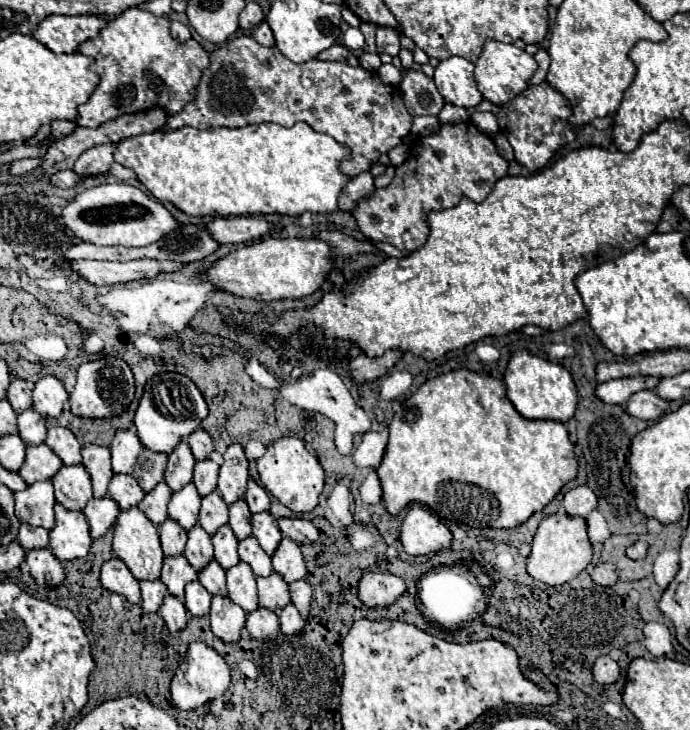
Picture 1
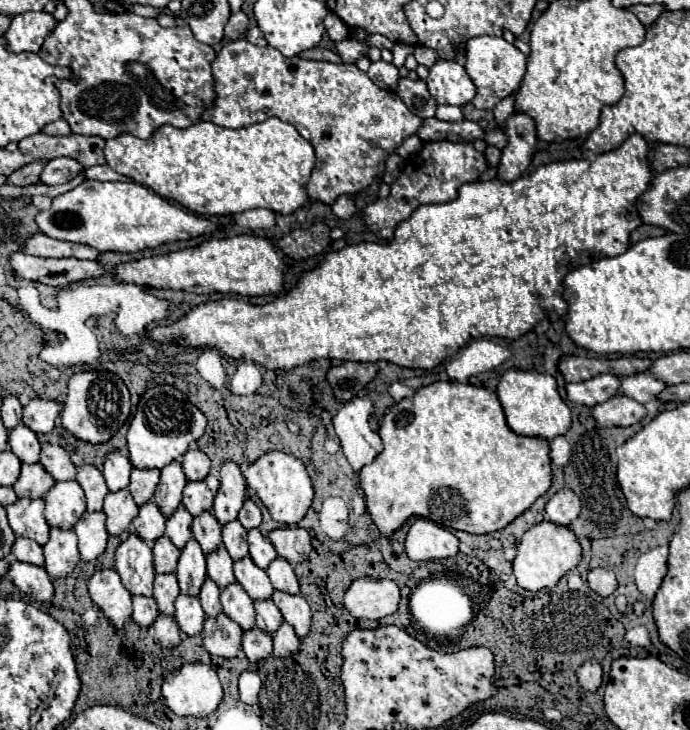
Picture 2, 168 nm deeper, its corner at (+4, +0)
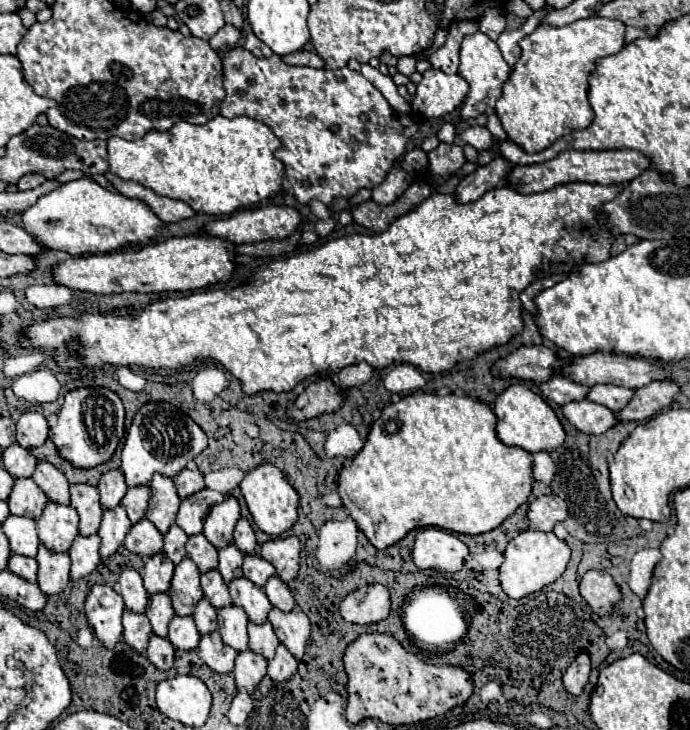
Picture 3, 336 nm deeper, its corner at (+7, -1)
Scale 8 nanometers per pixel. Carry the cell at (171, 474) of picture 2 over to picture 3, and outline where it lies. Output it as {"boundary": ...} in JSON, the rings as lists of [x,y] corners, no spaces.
{"boundary":[[[155,474],[149,488],[151,488],[151,498],[149,498],[149,510],[145,518],[151,520],[161,534],[165,534],[177,518],[181,500],[177,496],[173,480],[165,474]]]}

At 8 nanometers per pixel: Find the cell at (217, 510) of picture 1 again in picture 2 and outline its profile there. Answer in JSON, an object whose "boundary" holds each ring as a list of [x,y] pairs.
{"boundary":[[[204,511],[202,515],[198,515],[194,519],[192,533],[194,533],[194,539],[198,541],[198,545],[202,547],[204,555],[210,555],[222,543],[222,527],[218,525],[216,517],[208,511]]]}

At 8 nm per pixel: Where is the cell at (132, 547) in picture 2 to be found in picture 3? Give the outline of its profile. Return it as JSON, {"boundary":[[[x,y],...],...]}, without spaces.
{"boundary":[[[125,566],[121,570],[119,580],[117,580],[117,590],[123,596],[127,610],[145,612],[147,602],[149,602],[149,594],[147,594],[147,590],[143,586],[141,572],[137,572],[133,566]]]}

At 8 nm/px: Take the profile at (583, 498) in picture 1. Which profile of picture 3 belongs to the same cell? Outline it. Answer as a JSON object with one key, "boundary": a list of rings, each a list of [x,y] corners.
{"boundary":[[[545,494],[541,498],[535,498],[529,504],[527,518],[533,524],[535,530],[541,532],[551,532],[557,522],[565,522],[569,516],[565,500],[561,500],[557,494]]]}

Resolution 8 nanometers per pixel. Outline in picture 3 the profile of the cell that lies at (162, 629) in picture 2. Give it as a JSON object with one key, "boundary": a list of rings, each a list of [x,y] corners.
{"boundary":[[[151,634],[149,646],[147,646],[147,656],[159,670],[169,670],[173,666],[175,648],[173,648],[173,644],[167,638]]]}

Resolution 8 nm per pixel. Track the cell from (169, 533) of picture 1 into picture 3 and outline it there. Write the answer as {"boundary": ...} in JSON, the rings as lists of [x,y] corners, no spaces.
{"boundary":[[[157,552],[157,554],[149,556],[145,560],[145,568],[141,570],[141,576],[143,576],[147,592],[149,594],[167,592],[169,584],[171,584],[173,568],[175,568],[175,564],[163,552]]]}

